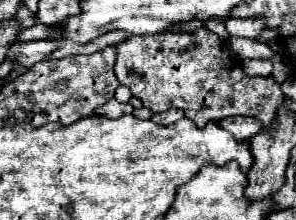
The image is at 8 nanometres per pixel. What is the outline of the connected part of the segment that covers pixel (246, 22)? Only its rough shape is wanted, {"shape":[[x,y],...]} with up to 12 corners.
{"shape":[[227,19],[231,37],[257,39],[263,19]]}

